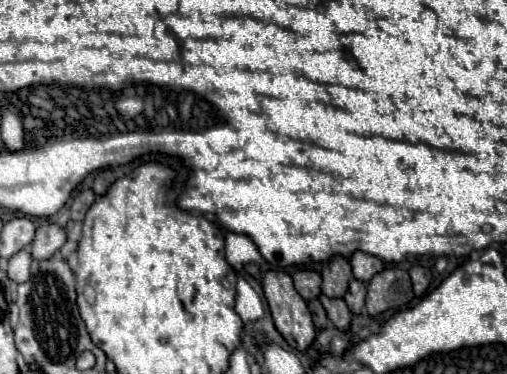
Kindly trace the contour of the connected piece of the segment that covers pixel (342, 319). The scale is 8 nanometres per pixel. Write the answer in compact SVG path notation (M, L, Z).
M323 294L319 296L319 300L321 300L323 308L327 310L329 320L331 320L337 328L347 330L347 328L349 328L349 320L351 320L351 310L347 308L345 300L343 300L343 298L335 298L335 300L331 300L329 296L323 296Z

